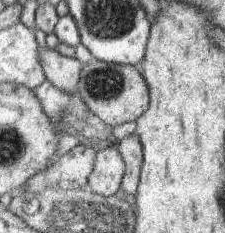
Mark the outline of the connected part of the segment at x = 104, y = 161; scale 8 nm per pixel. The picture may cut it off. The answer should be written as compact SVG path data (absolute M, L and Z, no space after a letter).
M117 143L110 144L98 151L88 188L105 198L113 194L118 195L122 190L125 171L125 160L119 152Z

